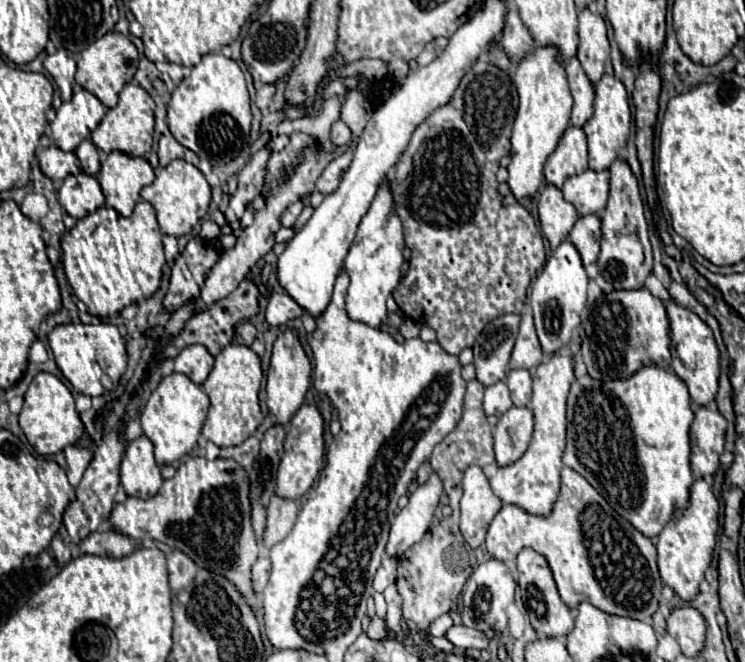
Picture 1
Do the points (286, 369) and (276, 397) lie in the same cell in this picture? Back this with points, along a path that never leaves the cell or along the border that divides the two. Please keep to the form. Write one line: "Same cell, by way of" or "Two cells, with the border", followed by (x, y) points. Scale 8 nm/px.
Same cell, by way of (278, 392)

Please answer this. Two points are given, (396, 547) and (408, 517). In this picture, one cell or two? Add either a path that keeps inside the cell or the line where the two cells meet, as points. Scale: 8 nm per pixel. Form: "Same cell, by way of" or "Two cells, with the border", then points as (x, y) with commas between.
Same cell, by way of (395, 546)

